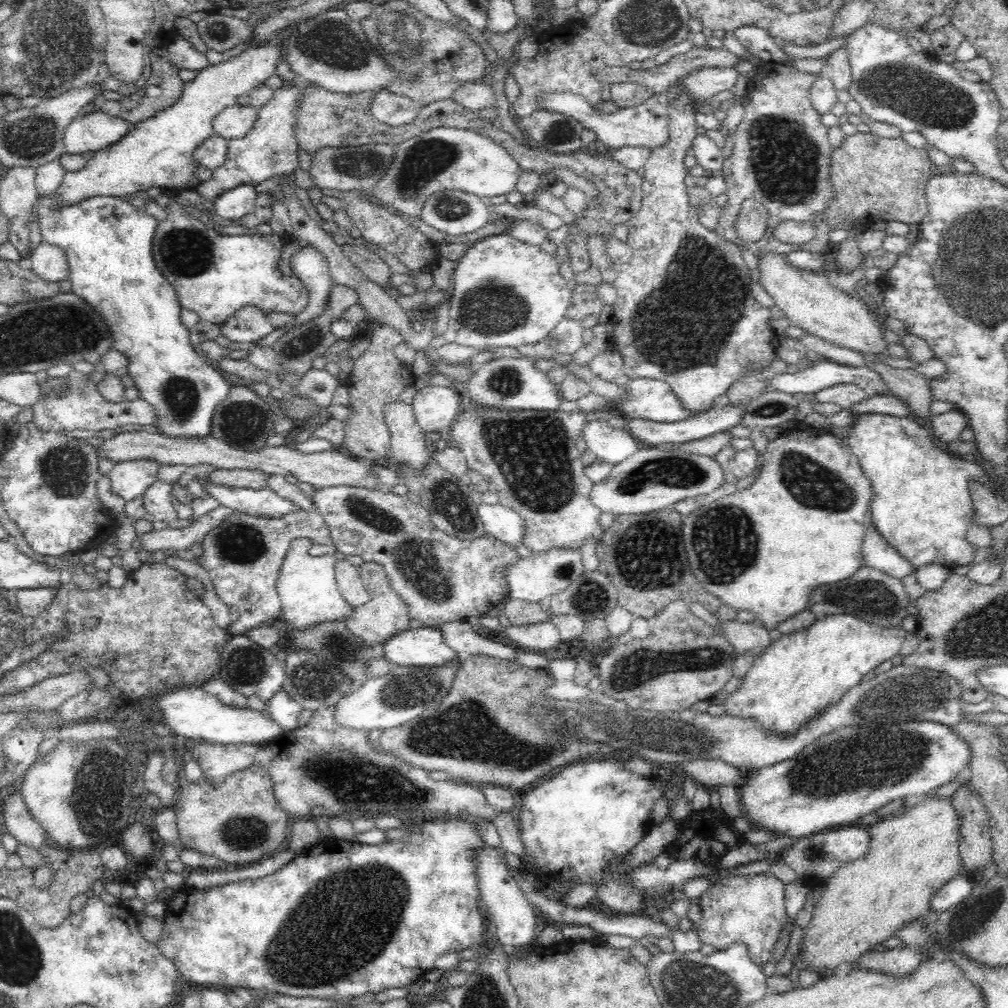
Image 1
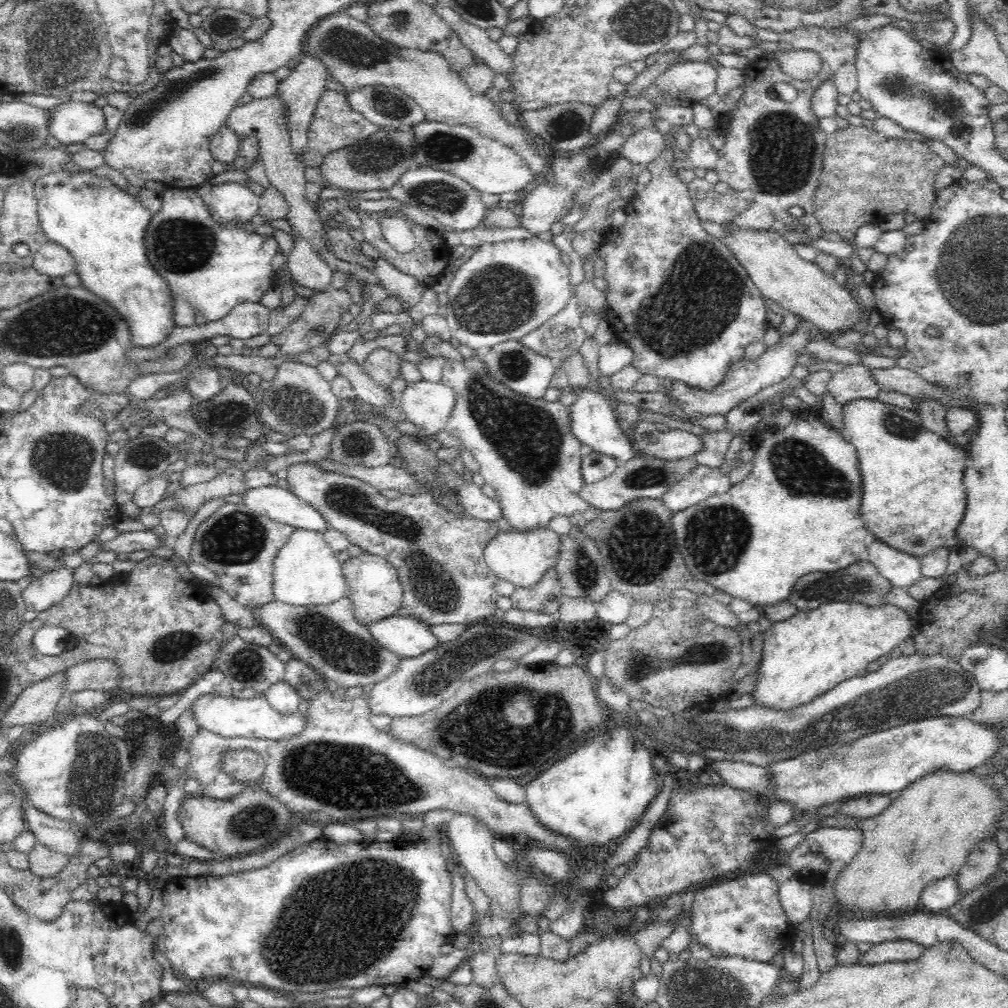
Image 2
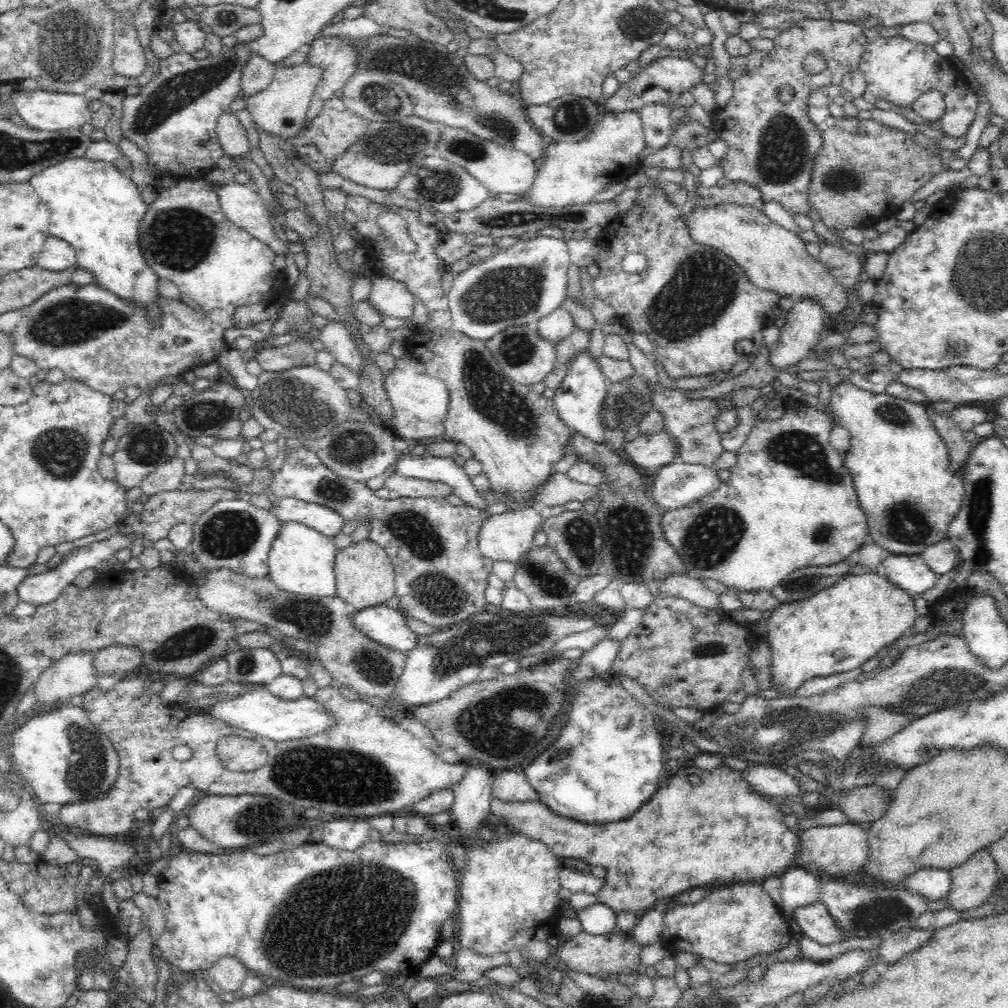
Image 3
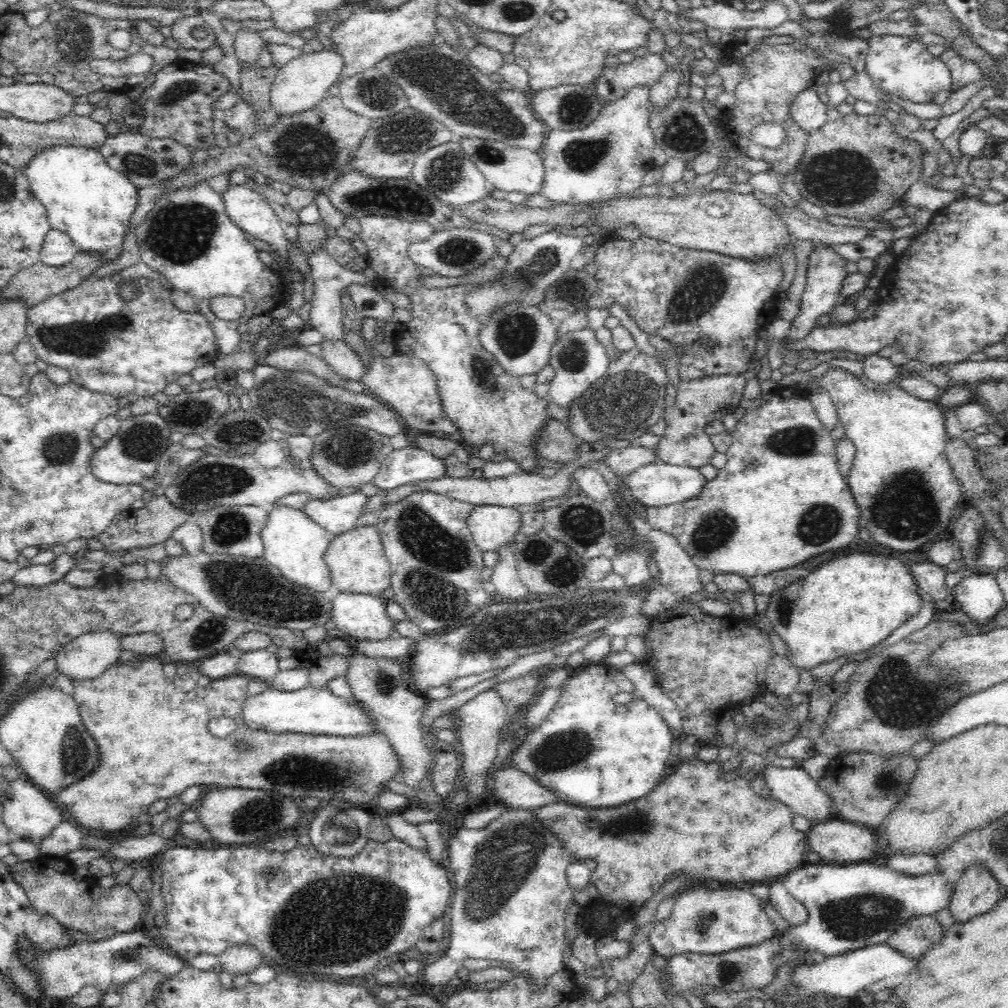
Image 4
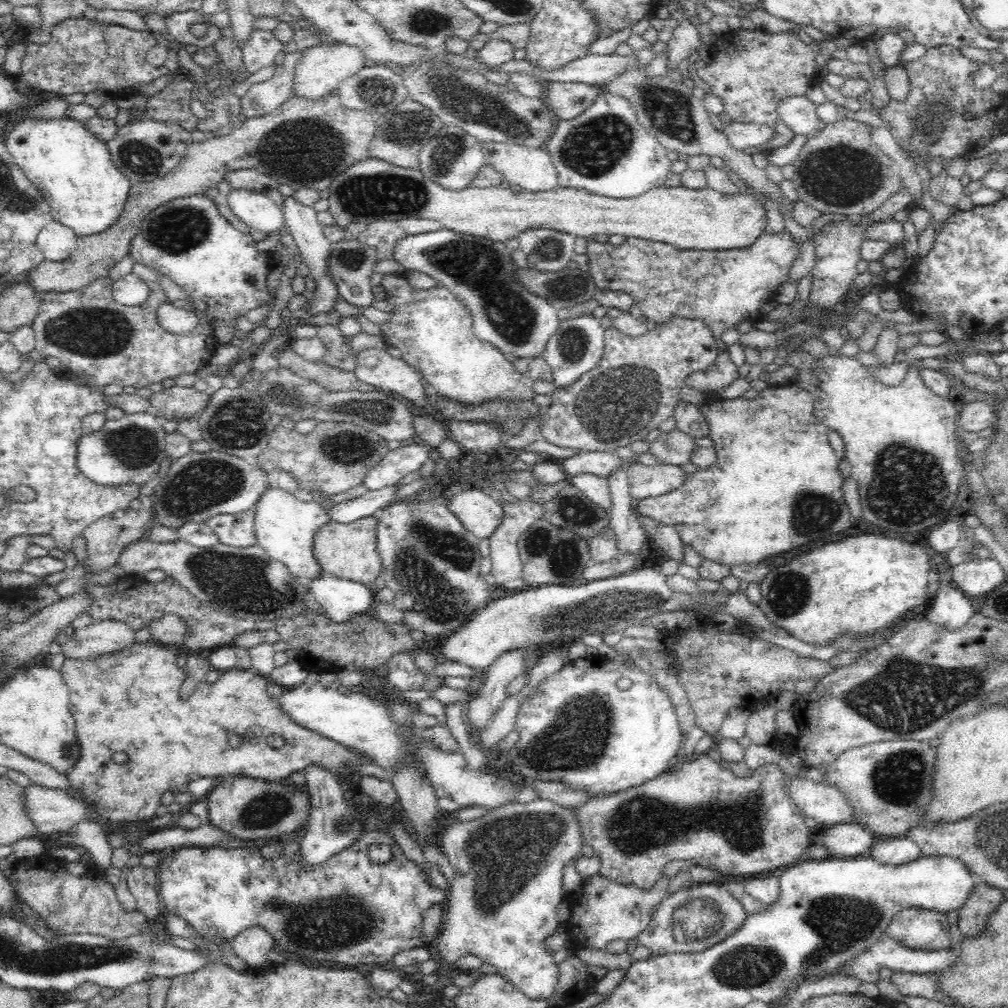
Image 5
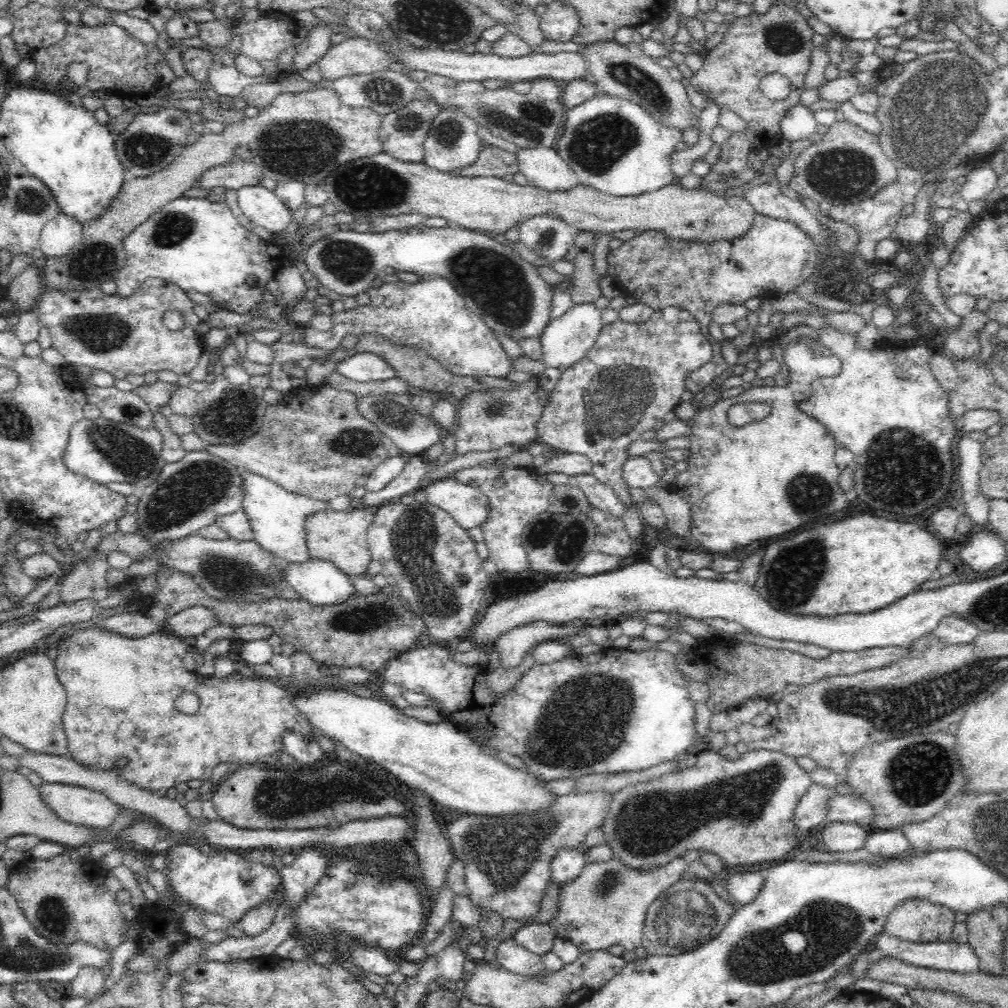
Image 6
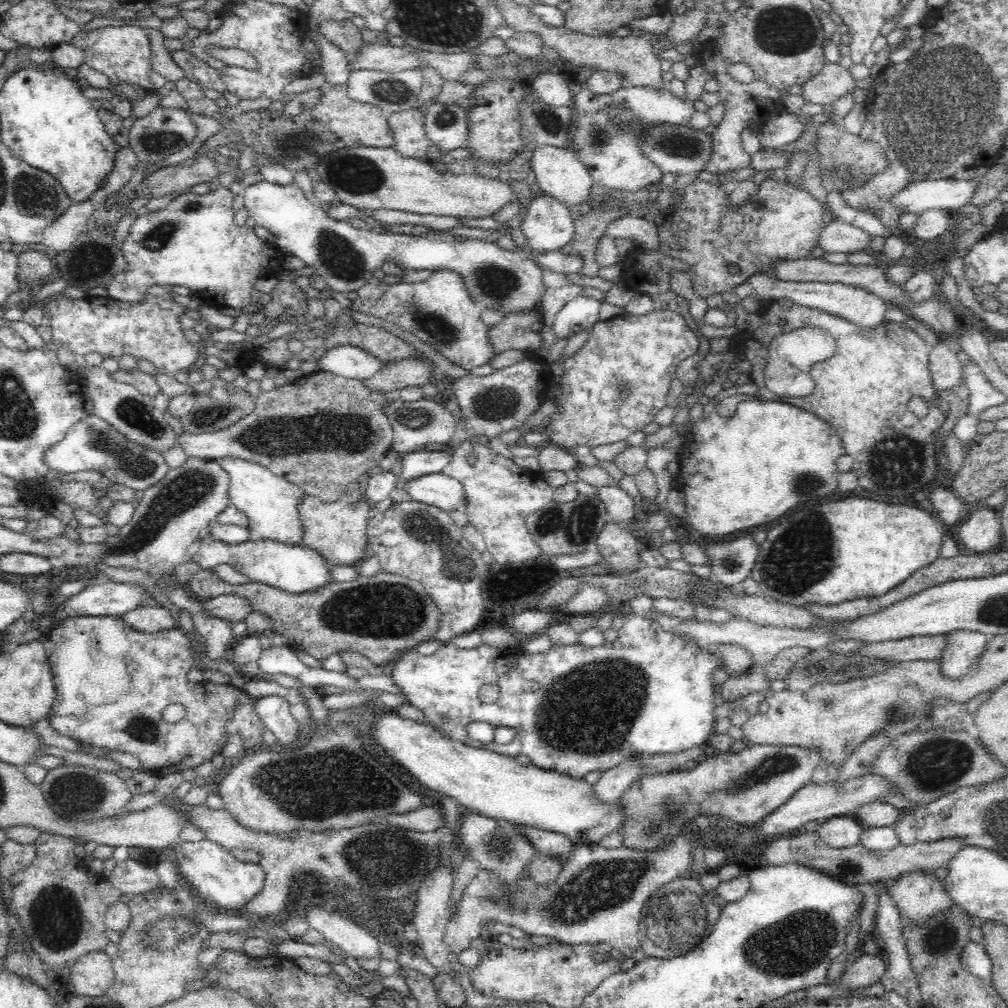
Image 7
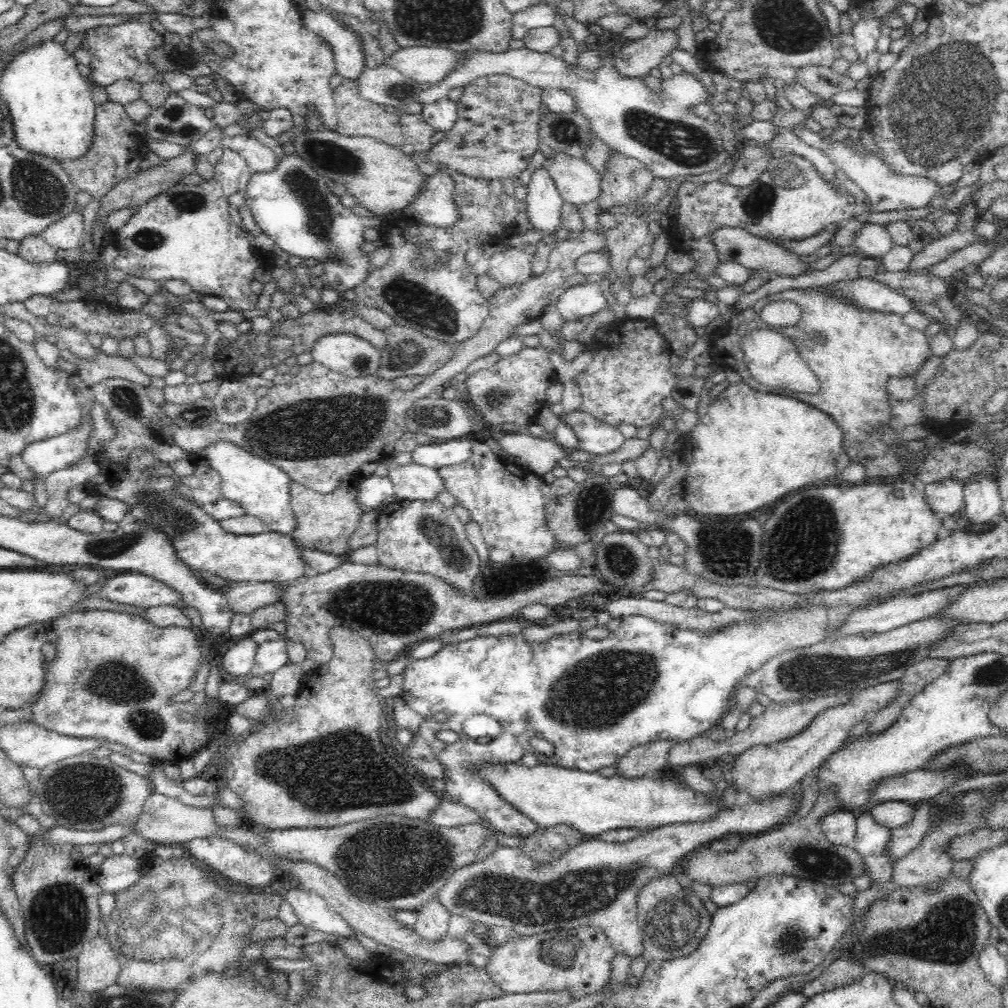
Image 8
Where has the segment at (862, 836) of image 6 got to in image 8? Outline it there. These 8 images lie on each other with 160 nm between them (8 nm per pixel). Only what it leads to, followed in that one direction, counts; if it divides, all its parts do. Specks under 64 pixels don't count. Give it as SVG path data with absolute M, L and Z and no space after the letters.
M836 810L822 818L821 830L830 844L849 847L856 837L856 820L856 811Z

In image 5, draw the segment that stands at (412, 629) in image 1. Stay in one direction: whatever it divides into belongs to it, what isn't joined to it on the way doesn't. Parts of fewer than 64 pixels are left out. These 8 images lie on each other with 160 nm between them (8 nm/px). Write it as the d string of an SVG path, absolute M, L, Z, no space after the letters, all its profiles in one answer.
M321 571L316 578L310 578L308 594L320 602L324 612L336 623L350 621L355 614L362 612L375 614L372 590L361 582Z

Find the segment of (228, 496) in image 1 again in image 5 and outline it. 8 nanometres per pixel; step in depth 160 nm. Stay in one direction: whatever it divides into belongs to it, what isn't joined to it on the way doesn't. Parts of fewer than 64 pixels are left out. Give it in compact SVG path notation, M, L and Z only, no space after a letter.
M389 485L379 490L368 490L366 493L351 500L336 503L329 508L329 517L336 522L354 522L358 518L372 516L378 510L396 502L396 494L400 486Z

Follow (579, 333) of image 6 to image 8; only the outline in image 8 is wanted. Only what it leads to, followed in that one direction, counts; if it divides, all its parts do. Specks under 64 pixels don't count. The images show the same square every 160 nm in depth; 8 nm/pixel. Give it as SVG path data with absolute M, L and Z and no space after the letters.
M582 282L569 286L559 295L557 308L561 318L570 321L602 310L607 306L606 299L598 282Z

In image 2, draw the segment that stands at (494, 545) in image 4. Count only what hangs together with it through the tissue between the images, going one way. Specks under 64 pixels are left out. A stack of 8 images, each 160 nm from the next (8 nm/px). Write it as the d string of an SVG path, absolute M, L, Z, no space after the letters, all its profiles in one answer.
M510 525L506 530L498 530L498 534L488 540L488 544L484 546L484 560L497 577L510 580L515 586L532 586L550 566L555 566L556 550L560 546L558 542L558 533L549 526L516 530Z

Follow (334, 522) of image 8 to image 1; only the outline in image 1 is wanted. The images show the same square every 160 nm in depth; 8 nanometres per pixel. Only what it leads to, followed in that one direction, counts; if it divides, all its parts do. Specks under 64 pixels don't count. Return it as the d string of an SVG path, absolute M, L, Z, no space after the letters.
M364 561L358 566L358 571L360 571L362 584L364 584L368 595L370 595L370 600L366 604L362 604L362 606L352 608L353 612L347 618L347 627L362 644L369 644L379 648L379 645L388 636L392 636L392 634L396 634L400 630L406 630L413 623L409 619L406 603L399 598L398 593L391 587L388 575L381 564Z

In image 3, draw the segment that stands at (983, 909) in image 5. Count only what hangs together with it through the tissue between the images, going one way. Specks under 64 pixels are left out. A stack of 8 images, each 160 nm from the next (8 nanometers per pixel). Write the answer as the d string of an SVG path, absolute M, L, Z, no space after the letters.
M986 847L950 872L951 890L945 901L948 908L958 912L972 910L990 902L1004 885L996 862Z

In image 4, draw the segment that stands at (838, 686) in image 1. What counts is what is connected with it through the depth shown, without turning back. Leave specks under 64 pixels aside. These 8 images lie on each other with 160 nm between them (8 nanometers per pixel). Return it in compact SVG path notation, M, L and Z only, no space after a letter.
M850 552L822 562L808 576L800 580L796 578L790 584L770 592L764 613L773 630L790 648L789 661L798 668L809 670L820 662L828 662L839 656L852 656L876 646L888 638L893 630L918 615L924 601L920 598L920 590L909 566L902 559L883 553Z

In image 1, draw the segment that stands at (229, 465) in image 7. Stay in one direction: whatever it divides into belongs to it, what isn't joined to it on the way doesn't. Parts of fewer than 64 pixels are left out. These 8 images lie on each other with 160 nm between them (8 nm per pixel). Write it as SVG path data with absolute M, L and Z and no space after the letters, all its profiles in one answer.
M305 536L294 538L282 560L278 572L277 591L281 600L281 618L296 630L318 625L325 621L338 621L351 616L353 609L344 600L335 577L334 553L321 554Z

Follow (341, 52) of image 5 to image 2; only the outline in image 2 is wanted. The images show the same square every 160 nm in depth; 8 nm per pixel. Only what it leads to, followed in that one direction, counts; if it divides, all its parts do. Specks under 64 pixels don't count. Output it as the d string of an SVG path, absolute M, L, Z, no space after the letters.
M277 92L268 98L252 98L249 103L234 107L227 116L225 124L237 136L256 138L259 141L258 148L263 158L263 167L267 177L271 185L275 186L277 191L282 194L288 205L288 214L285 219L302 238L309 240L315 251L326 250L328 245L324 239L323 221L320 215L312 209L312 205L306 201L305 188L308 185L308 181L304 177L306 166L298 160L292 150L292 137L290 137L287 121L288 107Z

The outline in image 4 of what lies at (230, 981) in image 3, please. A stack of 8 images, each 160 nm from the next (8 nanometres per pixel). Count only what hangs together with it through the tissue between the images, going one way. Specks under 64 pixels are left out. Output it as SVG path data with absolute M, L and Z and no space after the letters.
M246 944L235 945L217 957L218 967L230 974L248 974L263 962L262 953Z

